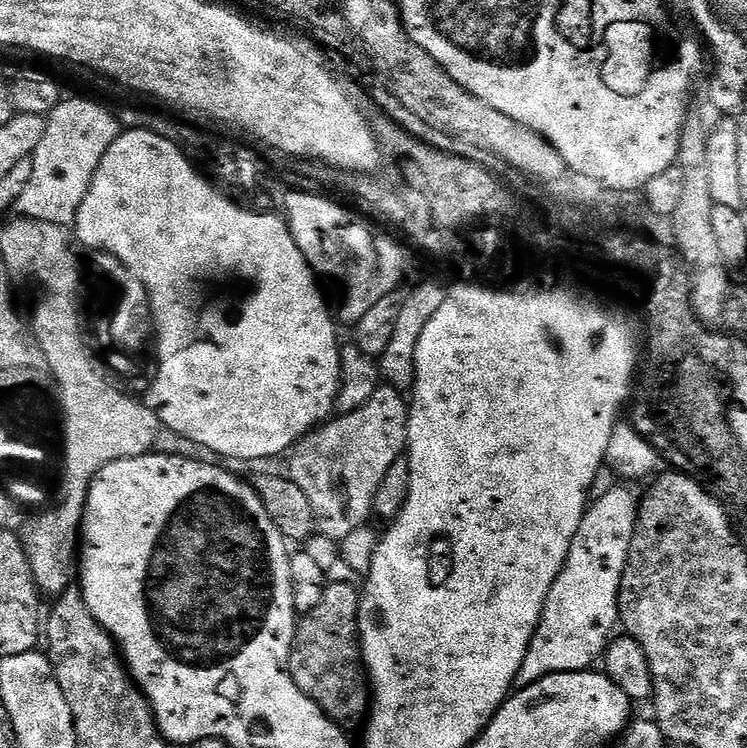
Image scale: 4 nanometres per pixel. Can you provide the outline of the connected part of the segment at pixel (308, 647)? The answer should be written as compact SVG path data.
M329 583L319 606L299 621L290 661L297 686L341 726L363 721L370 712L370 677L362 651L361 601L359 587Z

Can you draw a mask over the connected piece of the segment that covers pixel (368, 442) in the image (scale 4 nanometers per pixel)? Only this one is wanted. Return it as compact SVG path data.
M382 386L372 396L367 397L363 406L353 412L346 412L329 419L323 426L308 433L295 445L292 456L290 479L302 490L313 506L316 515L337 532L340 538L348 536L365 523L364 520L374 512L376 495L388 471L404 455L408 446L408 410L410 404L399 387Z

